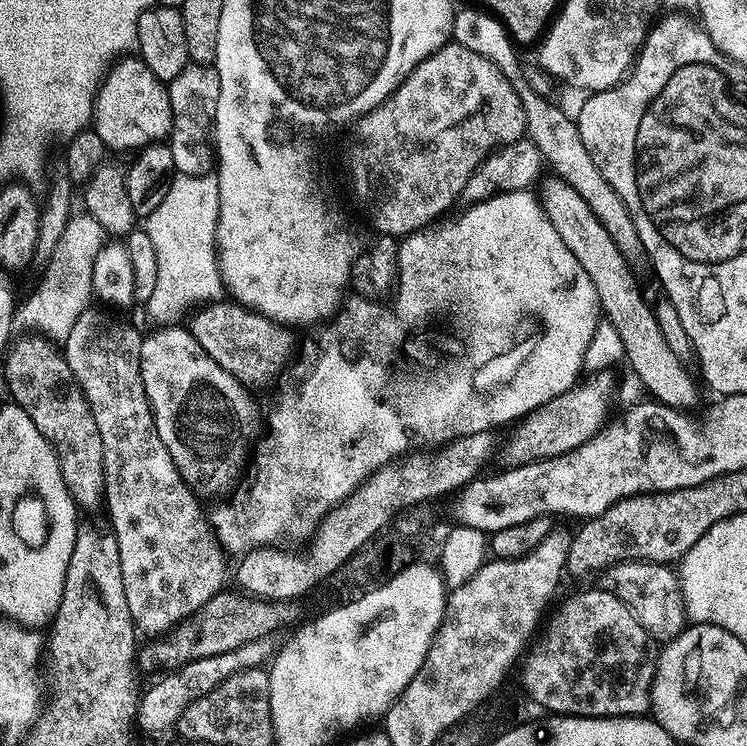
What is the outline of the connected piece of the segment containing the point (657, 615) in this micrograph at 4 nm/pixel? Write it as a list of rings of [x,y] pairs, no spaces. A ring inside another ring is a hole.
[[[624,560],[620,564],[609,564],[599,573],[599,587],[623,602],[653,641],[673,640],[686,627],[680,577],[670,569],[668,564],[654,564],[650,560]]]

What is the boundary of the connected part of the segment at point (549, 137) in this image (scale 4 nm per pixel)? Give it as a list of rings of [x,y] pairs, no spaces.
[[[461,7],[457,11],[452,23],[452,40],[466,46],[466,50],[474,50],[474,54],[482,54],[482,58],[486,58],[494,66],[498,66],[498,70],[504,73],[510,86],[514,86],[514,90],[522,102],[526,114],[524,131],[527,139],[540,152],[543,163],[548,168],[552,167],[549,169],[555,175],[562,177],[571,188],[578,190],[582,202],[586,202],[586,206],[590,206],[590,210],[594,210],[594,218],[598,218],[598,222],[602,222],[602,226],[606,226],[606,234],[610,234],[610,238],[618,246],[618,250],[625,259],[629,262],[641,259],[640,239],[638,238],[638,230],[632,221],[632,215],[626,210],[622,198],[618,198],[618,194],[612,189],[610,182],[606,182],[606,178],[602,178],[602,170],[598,170],[598,166],[594,166],[594,158],[590,158],[590,150],[586,150],[586,145],[582,143],[575,119],[571,115],[567,116],[558,105],[551,104],[551,99],[539,96],[526,86],[520,68],[522,60],[521,57],[516,57],[518,48],[512,37],[509,36],[508,29],[491,12],[477,8],[463,9]]]

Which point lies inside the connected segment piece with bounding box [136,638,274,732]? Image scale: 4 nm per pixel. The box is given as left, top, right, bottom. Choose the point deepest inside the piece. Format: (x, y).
(161, 704)

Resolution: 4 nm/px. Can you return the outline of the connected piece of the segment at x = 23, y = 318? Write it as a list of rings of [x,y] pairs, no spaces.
[[[75,213],[68,220],[66,229],[63,230],[62,236],[54,248],[54,254],[49,258],[46,268],[39,277],[41,280],[36,290],[21,307],[19,305],[13,311],[12,326],[17,333],[31,332],[56,344],[62,344],[70,336],[71,327],[91,305],[94,259],[104,248],[107,238],[107,232],[102,230],[102,226],[88,213]]]

